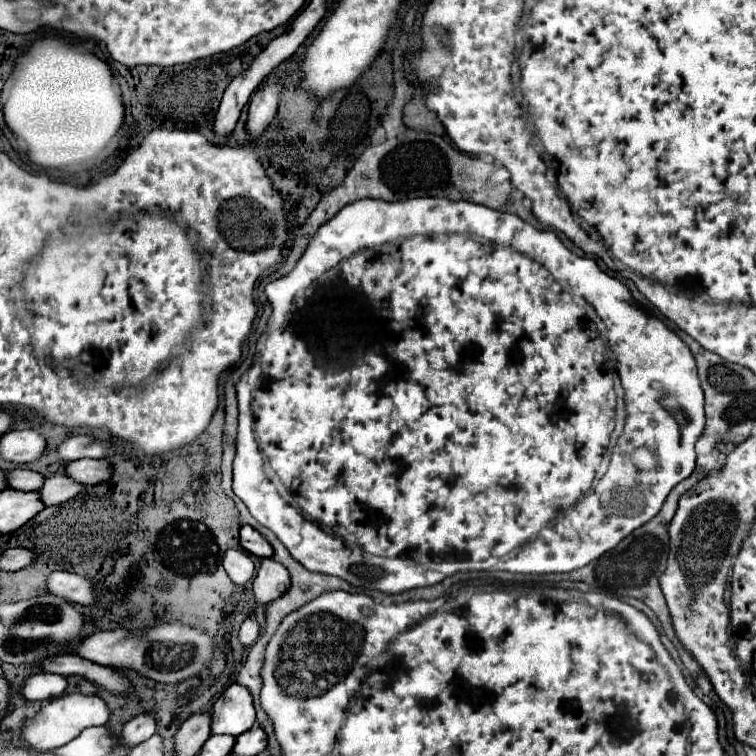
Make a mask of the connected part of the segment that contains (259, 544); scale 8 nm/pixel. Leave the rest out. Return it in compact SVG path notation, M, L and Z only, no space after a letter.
M252 526L240 528L240 546L258 558L270 558L272 556L272 546Z

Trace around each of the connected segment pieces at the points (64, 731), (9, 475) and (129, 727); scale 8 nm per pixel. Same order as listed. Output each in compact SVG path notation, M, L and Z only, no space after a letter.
M64 694L64 696L54 698L52 702L48 702L32 720L28 720L22 726L22 736L32 748L36 748L40 752L46 752L46 750L54 750L58 746L68 744L84 728L104 726L108 722L108 718L110 718L110 710L108 710L108 706L102 698L84 696L84 694Z
M12 470L12 472L6 472L6 482L14 490L24 490L24 492L40 490L44 486L44 480L46 480L44 474L34 472L34 470Z
M138 714L130 722L126 722L126 726L122 730L122 738L128 746L136 746L136 744L148 740L156 730L158 730L158 722L154 716Z

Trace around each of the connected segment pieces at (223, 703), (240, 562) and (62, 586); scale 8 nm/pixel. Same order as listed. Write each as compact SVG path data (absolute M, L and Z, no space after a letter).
M232 684L212 706L212 734L240 736L256 722L252 694L242 684Z
M228 550L222 558L222 566L230 580L238 586L244 586L254 576L254 562L244 550Z
M52 572L48 576L48 590L54 596L60 596L72 604L80 606L92 606L98 598L94 594L94 586L86 576L74 574L74 572Z

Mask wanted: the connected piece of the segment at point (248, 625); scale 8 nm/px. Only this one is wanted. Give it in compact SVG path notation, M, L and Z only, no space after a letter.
M248 618L248 620L244 620L244 622L242 622L242 628L240 628L240 632L238 632L240 642L242 642L244 646L250 646L250 644L256 642L258 636L260 636L260 626L258 626L256 618Z

